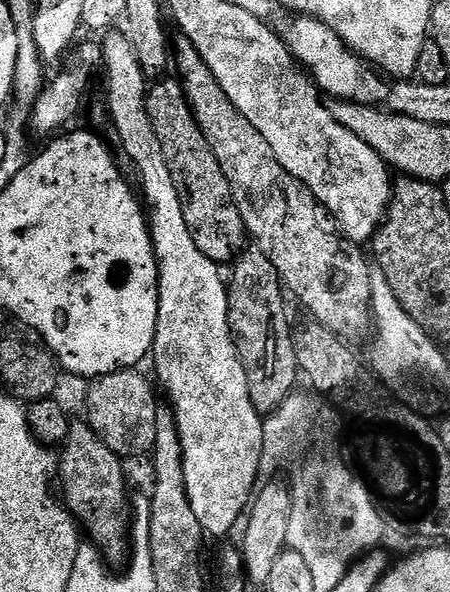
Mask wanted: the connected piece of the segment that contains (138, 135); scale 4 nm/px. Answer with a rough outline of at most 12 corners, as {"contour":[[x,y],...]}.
{"contour":[[103,37],[107,111],[159,262],[154,378],[208,536],[257,487],[220,264],[193,245],[144,75]]}

